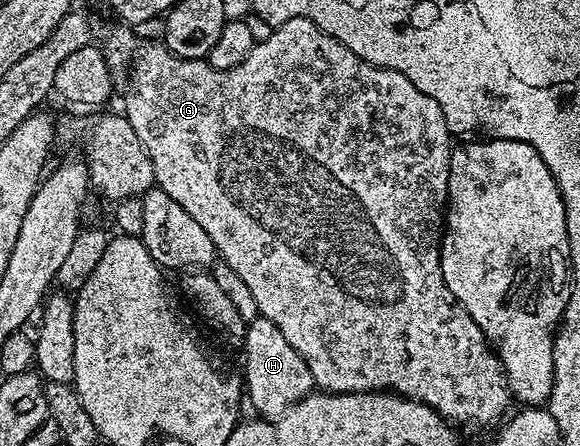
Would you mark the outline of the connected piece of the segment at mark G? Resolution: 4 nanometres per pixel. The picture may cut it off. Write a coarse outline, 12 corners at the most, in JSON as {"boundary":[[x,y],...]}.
{"boundary":[[307,18],[110,30],[162,188],[325,394],[511,404],[435,98]]}

